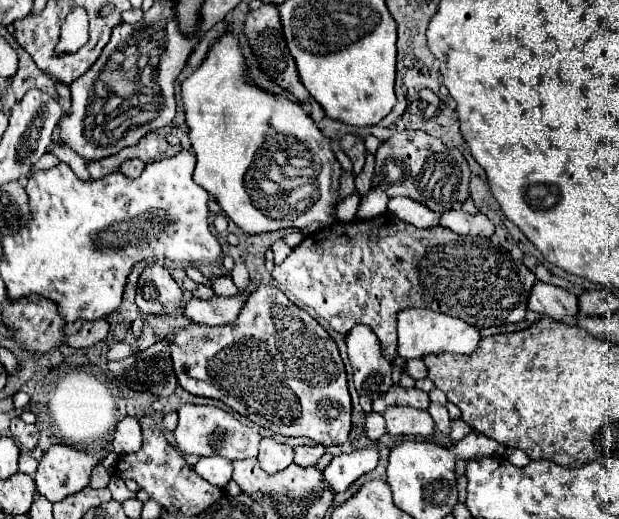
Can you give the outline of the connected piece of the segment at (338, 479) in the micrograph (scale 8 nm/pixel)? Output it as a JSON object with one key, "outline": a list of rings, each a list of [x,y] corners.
{"outline":[[[370,446],[364,450],[354,450],[350,454],[334,456],[330,466],[322,470],[324,484],[334,490],[334,494],[344,492],[356,478],[374,470],[378,464],[378,448]]]}

